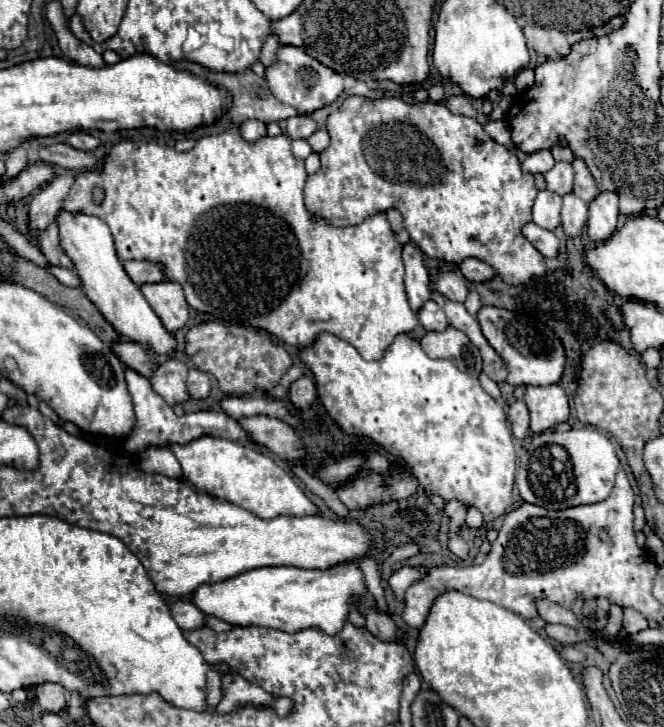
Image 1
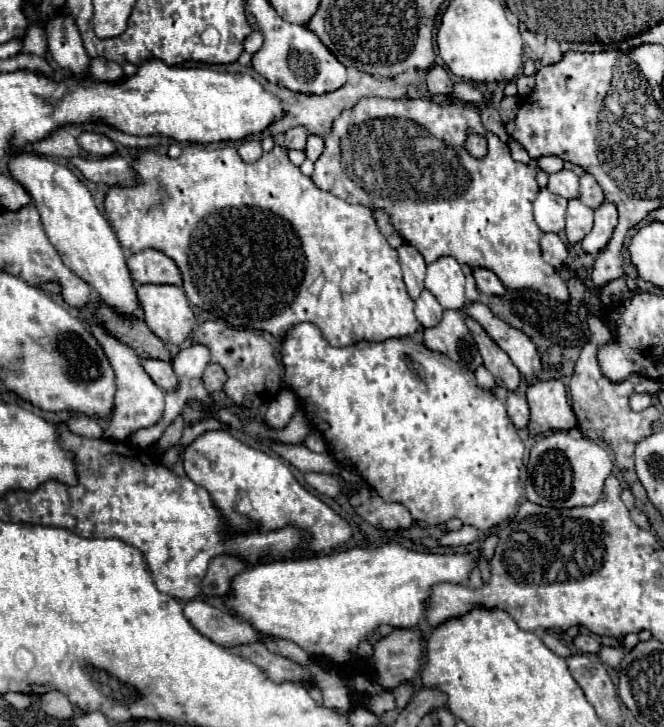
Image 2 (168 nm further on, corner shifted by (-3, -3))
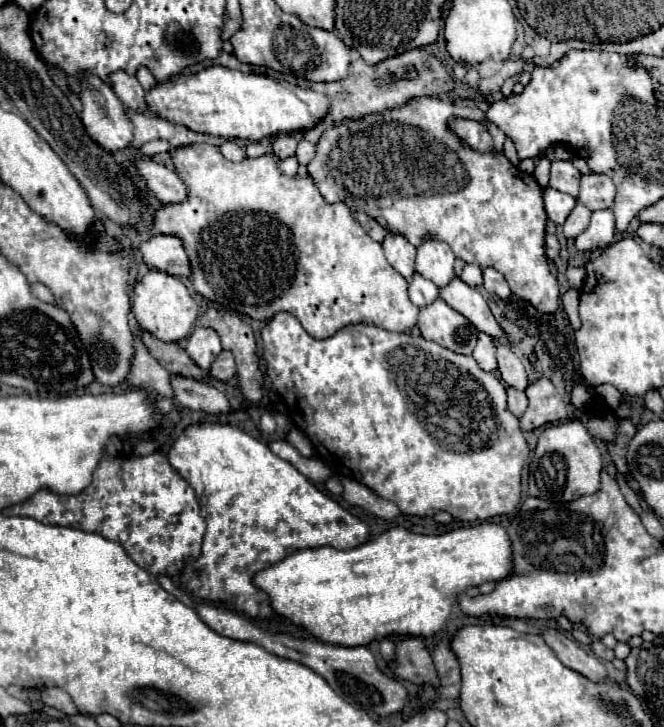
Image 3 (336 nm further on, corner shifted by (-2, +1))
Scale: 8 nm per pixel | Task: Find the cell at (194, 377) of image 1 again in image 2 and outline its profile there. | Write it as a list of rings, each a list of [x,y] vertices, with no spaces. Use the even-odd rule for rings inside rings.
[[[210,364],[206,370],[204,370],[204,386],[208,392],[216,392],[224,386],[226,382],[226,374],[224,370],[218,366],[218,364]]]

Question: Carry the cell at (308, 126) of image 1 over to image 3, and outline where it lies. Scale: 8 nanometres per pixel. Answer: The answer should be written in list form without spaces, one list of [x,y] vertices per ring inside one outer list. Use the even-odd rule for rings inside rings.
[[[279,134],[279,136],[275,138],[273,146],[271,146],[271,154],[273,154],[275,158],[283,160],[283,158],[293,156],[293,154],[295,154],[295,148],[297,148],[295,136],[291,136],[291,134]]]

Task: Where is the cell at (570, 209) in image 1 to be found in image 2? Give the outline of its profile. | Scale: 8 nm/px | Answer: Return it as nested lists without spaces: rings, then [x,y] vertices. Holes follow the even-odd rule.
[[[568,200],[568,210],[566,210],[566,238],[570,244],[580,242],[594,224],[594,210],[584,206],[580,200]]]

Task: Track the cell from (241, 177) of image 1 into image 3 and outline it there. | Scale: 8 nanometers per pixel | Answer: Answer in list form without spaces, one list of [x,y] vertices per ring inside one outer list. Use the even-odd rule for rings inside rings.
[[[191,144],[191,146],[177,148],[173,152],[173,160],[175,160],[175,168],[179,172],[179,178],[189,188],[189,200],[181,202],[181,204],[165,204],[161,210],[157,210],[153,234],[175,234],[175,236],[179,236],[183,240],[183,244],[187,248],[187,254],[189,254],[189,260],[191,260],[191,268],[193,268],[193,288],[201,296],[205,296],[205,298],[209,298],[213,302],[219,302],[223,308],[231,308],[235,312],[247,314],[253,320],[271,320],[281,310],[291,312],[313,338],[329,338],[337,330],[341,330],[341,328],[345,328],[349,324],[359,324],[359,322],[381,326],[381,328],[391,330],[391,332],[407,332],[407,330],[411,330],[417,324],[419,308],[411,306],[411,300],[409,300],[409,294],[407,294],[407,280],[387,262],[381,244],[371,240],[363,232],[363,228],[351,216],[351,210],[349,210],[349,206],[345,202],[327,204],[309,176],[307,178],[283,176],[279,172],[279,160],[273,154],[265,154],[261,158],[253,158],[253,160],[245,158],[243,162],[235,164],[235,162],[225,160],[223,154],[219,152],[219,148],[211,146],[211,144]]]

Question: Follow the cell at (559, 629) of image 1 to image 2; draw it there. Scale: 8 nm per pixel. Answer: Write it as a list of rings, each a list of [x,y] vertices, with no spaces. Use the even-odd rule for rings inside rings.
[[[578,634],[574,640],[572,640],[572,644],[580,650],[580,652],[592,652],[592,654],[596,654],[598,652],[598,648],[600,648],[600,638],[598,636],[594,636],[594,634]]]

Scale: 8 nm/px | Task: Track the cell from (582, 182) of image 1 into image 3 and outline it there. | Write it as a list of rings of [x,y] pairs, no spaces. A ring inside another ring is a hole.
[[[587,174],[581,176],[581,188],[577,200],[585,204],[591,212],[605,210],[613,206],[615,198],[615,184],[605,174]]]

